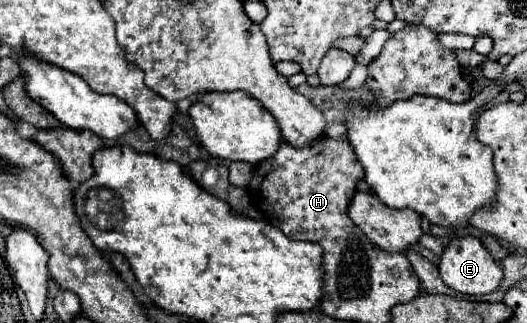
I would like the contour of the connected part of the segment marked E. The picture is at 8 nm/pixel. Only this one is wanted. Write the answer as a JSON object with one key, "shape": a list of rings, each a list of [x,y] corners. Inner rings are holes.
{"shape":[[[465,236],[465,238],[455,238],[445,252],[441,254],[441,264],[439,264],[439,272],[441,272],[441,280],[467,296],[485,296],[491,294],[499,288],[501,280],[503,280],[503,268],[499,262],[495,262],[491,258],[491,254],[481,246],[481,242],[475,236]]]}

